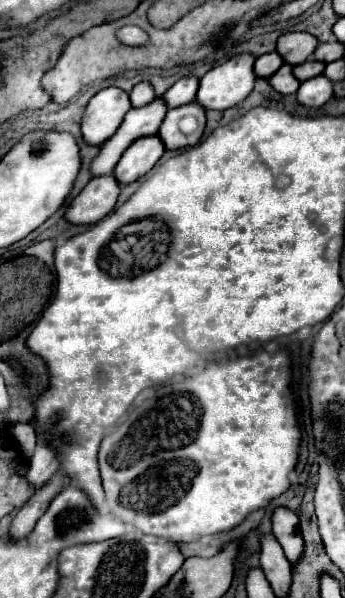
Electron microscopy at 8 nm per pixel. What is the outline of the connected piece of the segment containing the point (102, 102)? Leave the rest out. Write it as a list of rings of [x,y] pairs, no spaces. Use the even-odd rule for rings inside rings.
[[[105,88],[97,92],[81,118],[81,134],[85,144],[101,146],[121,126],[125,114],[131,110],[129,94],[119,88]]]

